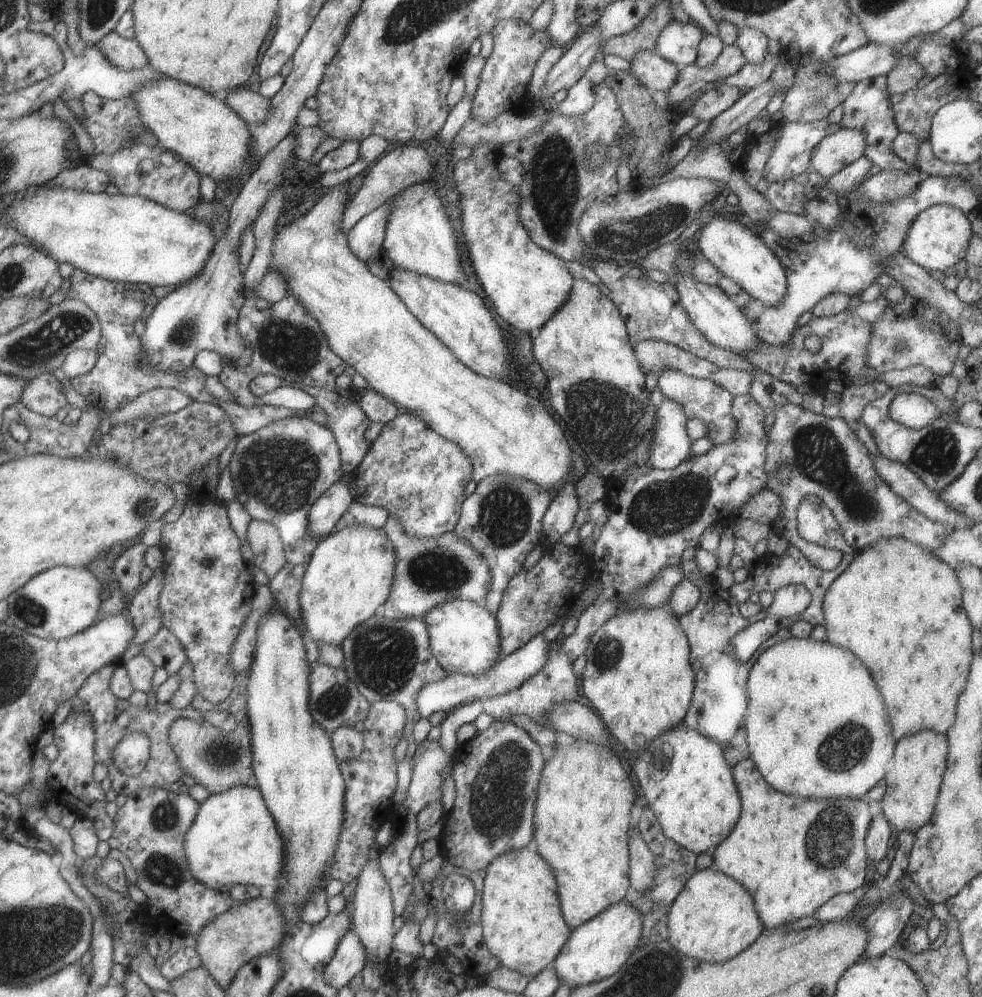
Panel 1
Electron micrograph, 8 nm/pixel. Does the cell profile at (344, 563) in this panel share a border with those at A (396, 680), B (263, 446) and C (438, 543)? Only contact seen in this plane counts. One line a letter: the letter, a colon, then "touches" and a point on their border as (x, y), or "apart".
A: touches (357, 624)
B: touches (312, 551)
C: touches (393, 566)

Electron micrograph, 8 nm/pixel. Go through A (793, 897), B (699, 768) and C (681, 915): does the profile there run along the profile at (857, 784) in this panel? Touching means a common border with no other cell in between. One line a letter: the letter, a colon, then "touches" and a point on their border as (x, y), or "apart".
A: touches (796, 794)
B: apart
C: apart

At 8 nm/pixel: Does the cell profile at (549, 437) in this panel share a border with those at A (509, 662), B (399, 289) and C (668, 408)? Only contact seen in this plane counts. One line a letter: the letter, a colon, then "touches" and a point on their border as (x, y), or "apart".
A: apart
B: touches (439, 339)
C: apart

